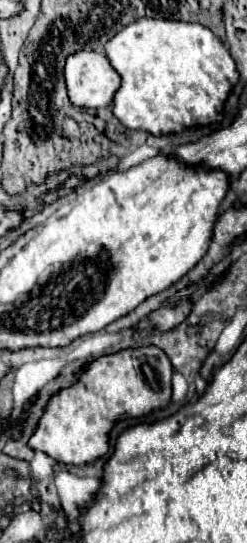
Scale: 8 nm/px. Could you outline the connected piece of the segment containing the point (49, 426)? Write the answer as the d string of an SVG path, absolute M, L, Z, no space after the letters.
M157 347L125 349L109 357L99 357L73 387L63 389L49 401L39 429L29 439L29 447L47 453L63 465L95 463L99 457L107 455L111 431L117 421L145 417L153 413L153 409L169 405L173 389L171 377L171 361Z

